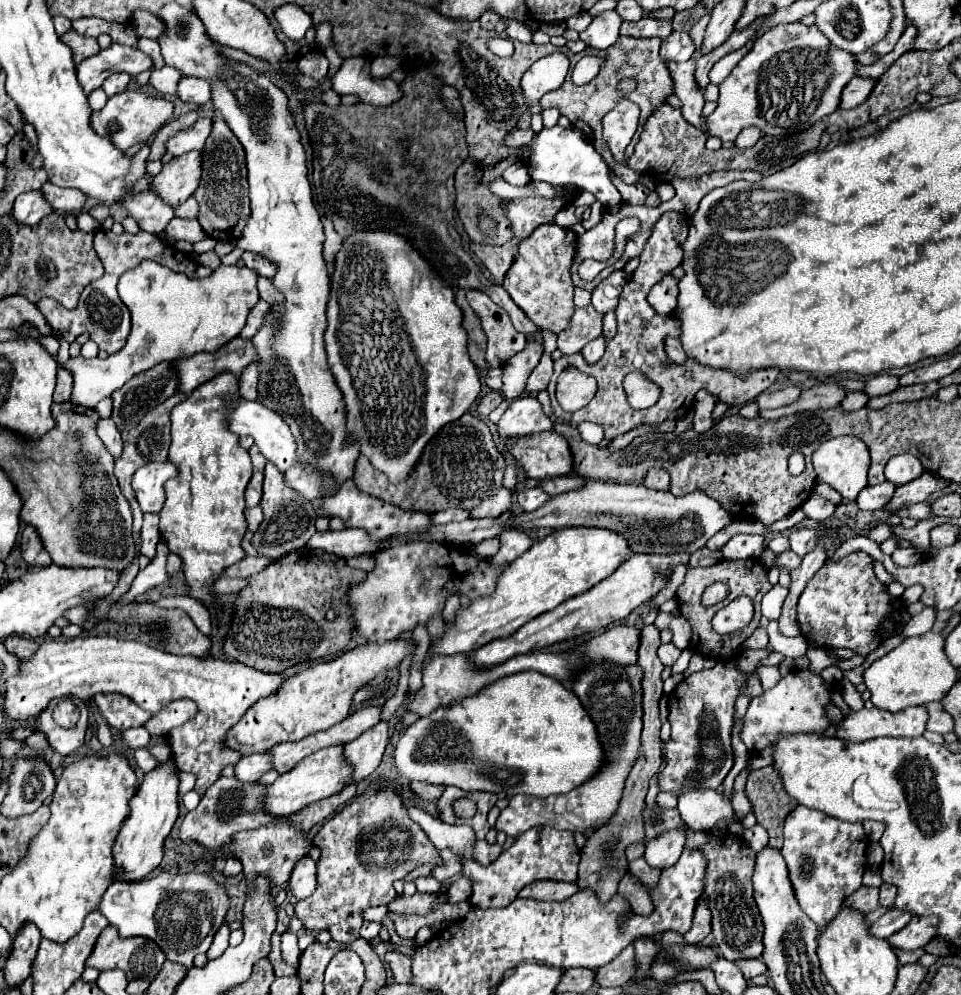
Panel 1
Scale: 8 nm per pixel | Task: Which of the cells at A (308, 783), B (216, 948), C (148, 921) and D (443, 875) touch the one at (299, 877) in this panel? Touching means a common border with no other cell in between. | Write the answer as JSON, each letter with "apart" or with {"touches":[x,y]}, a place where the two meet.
{"A":"apart","B":"apart","C":"apart","D":"apart"}

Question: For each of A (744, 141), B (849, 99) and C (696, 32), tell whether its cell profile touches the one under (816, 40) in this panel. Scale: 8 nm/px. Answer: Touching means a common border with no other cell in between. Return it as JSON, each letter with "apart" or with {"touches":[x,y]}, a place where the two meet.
{"A":{"touches":[747,127]},"B":{"touches":[841,92]},"C":"apart"}

